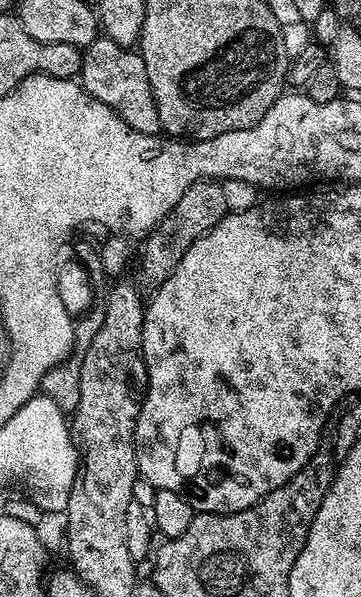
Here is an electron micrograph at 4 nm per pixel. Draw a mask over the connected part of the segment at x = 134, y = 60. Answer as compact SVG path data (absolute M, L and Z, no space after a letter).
M98 37L89 47L83 48L82 54L84 60L80 66L78 82L84 91L118 113L118 117L122 117L130 129L138 129L138 133L147 135L161 134L158 109L150 93L150 77L146 77L146 65L139 50Z

